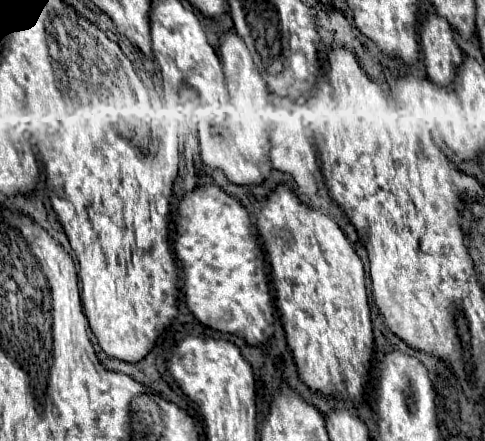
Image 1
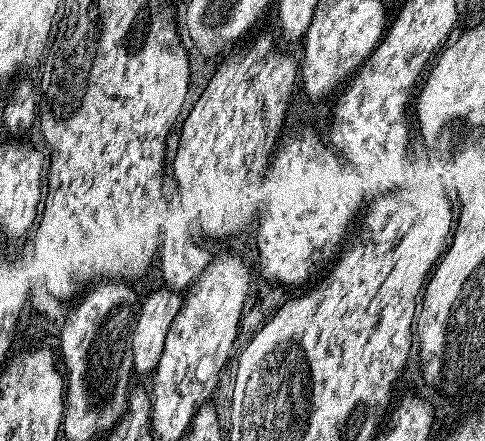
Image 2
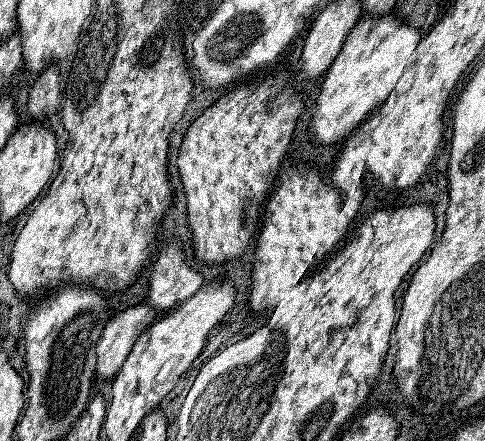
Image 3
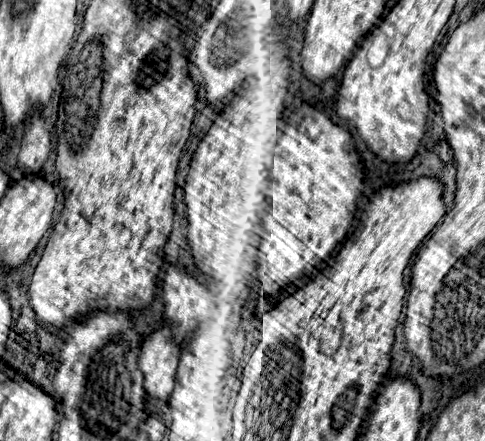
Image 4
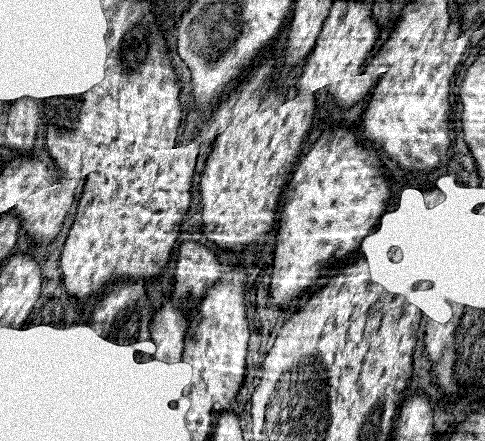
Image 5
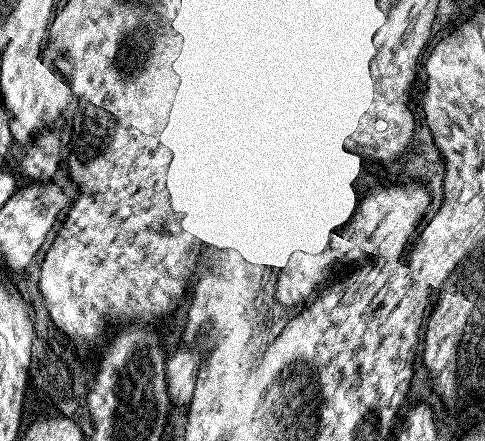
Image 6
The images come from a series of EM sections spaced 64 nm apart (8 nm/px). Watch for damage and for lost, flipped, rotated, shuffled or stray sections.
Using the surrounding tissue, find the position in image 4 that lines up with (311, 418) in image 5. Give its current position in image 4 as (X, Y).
(286, 393)

